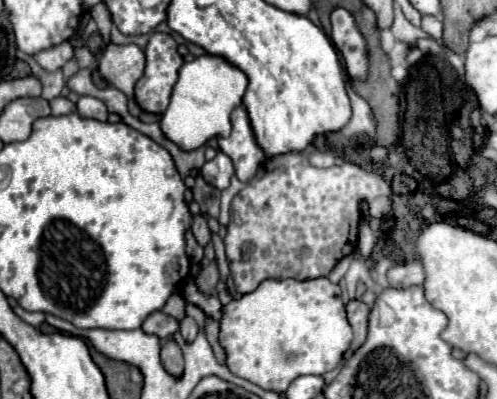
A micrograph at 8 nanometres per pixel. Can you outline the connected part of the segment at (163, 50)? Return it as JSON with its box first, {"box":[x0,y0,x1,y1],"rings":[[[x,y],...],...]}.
{"box":[135,43,183,113],"rings":[[[155,43],[145,49],[147,67],[143,77],[137,81],[135,99],[141,109],[151,113],[163,113],[169,105],[177,71],[183,65],[183,57],[177,53],[177,43]]]}

